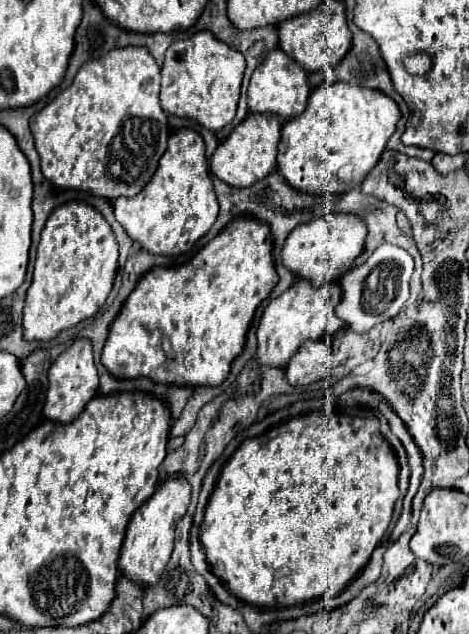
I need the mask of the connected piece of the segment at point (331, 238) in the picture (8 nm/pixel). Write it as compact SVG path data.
M328 214L324 218L316 218L308 224L296 226L282 248L284 266L298 278L310 280L310 284L328 284L332 280L340 280L352 266L354 260L364 250L366 224L356 214Z

